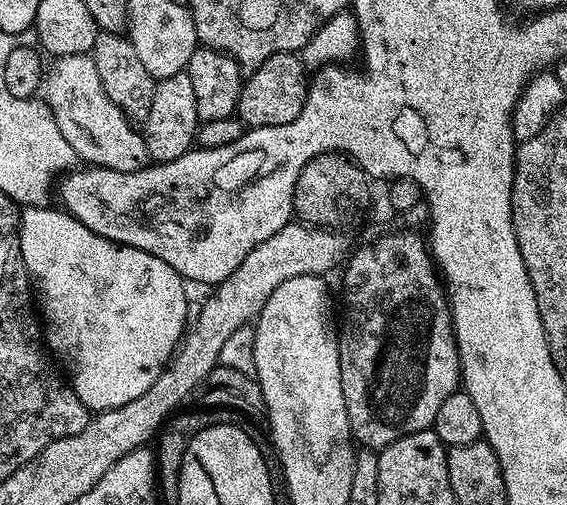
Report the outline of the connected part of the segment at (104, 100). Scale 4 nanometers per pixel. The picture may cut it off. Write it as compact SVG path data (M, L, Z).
M90 54L61 56L54 59L46 67L41 94L57 120L57 128L61 128L61 136L69 140L69 148L73 148L76 159L83 161L84 158L87 161L84 163L91 166L104 166L107 170L117 172L133 172L148 165L147 145L143 142L142 133L136 129L127 115L117 108L117 104L109 100L105 84L101 84L101 76L97 76L97 64L91 59Z

